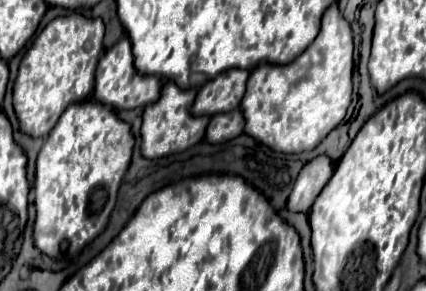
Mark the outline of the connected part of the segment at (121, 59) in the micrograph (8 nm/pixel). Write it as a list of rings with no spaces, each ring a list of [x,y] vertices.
[[[123,37],[111,49],[107,49],[103,53],[103,57],[99,59],[97,71],[95,71],[93,97],[113,109],[135,109],[135,107],[145,107],[147,103],[157,101],[159,93],[161,93],[159,77],[139,73],[133,63],[135,63],[135,57],[131,53],[131,41],[127,37]]]

